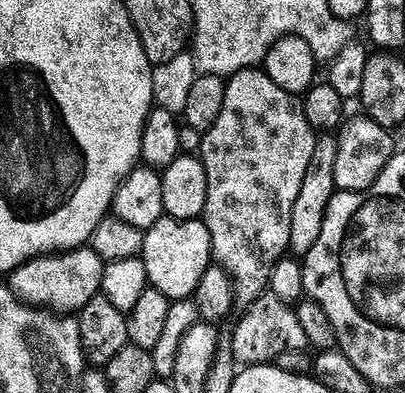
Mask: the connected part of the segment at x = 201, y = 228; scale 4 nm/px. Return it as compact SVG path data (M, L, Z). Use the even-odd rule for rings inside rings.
M164 215L160 216L150 228L144 229L144 234L140 258L147 270L150 285L159 289L170 300L183 300L192 297L193 292L199 286L199 278L203 278L203 270L207 270L207 266L211 263L213 247L209 241L204 219L176 220Z

